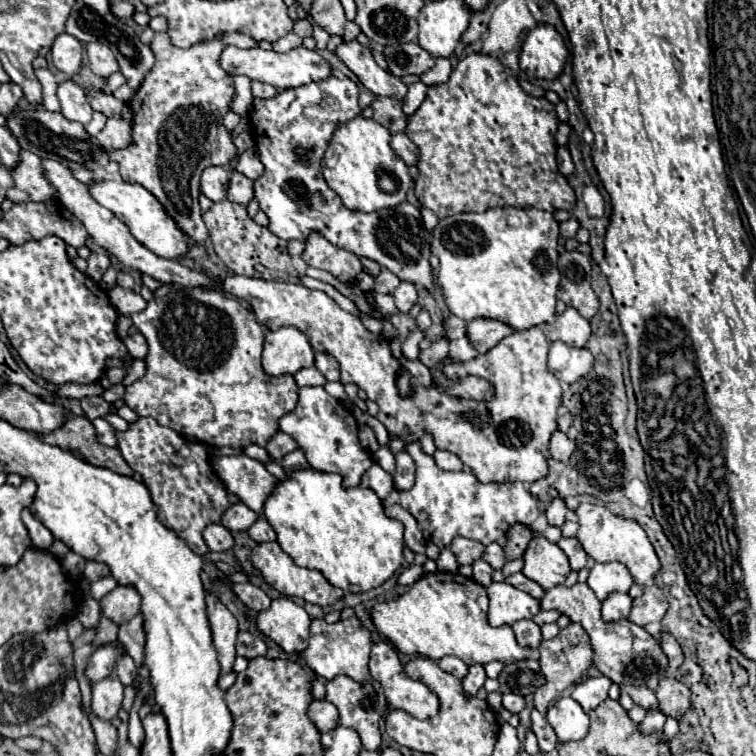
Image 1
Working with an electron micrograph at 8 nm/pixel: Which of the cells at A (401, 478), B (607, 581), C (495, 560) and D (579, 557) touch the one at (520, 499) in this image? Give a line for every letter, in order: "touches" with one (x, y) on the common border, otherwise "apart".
A: touches (415, 470)
B: apart
C: touches (492, 542)
D: apart

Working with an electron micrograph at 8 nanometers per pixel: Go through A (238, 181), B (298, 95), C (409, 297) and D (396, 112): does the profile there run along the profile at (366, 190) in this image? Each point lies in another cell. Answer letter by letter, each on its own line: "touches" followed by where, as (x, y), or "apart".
A: apart
B: touches (356, 209)
C: apart
D: touches (382, 125)

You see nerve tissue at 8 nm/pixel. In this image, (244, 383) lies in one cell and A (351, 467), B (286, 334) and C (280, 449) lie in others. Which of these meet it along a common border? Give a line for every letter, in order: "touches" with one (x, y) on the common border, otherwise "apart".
A: touches (291, 410)
B: touches (261, 362)
C: touches (270, 437)

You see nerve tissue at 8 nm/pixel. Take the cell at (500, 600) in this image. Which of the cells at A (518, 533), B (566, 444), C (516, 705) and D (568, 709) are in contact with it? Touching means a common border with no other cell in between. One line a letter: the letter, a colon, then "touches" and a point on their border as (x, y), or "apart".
A: apart
B: apart
C: apart
D: apart

